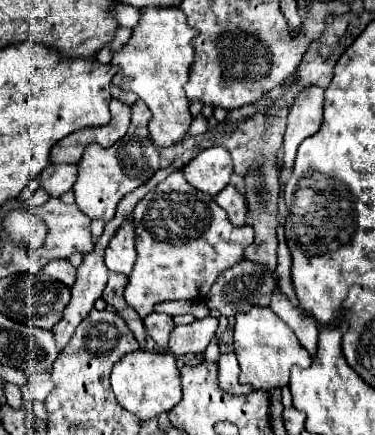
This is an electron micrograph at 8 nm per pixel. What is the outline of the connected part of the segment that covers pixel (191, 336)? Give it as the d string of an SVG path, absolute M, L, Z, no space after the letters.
M203 317L203 319L195 319L189 325L175 327L167 347L175 355L203 353L205 347L211 343L211 339L217 331L217 325L219 325L219 321L215 317Z

